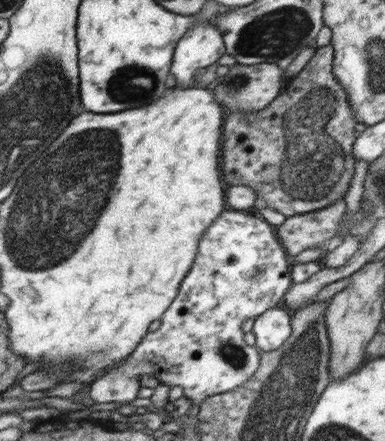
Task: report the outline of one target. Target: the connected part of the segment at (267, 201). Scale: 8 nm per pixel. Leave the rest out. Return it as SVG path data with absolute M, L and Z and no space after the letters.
M329 44L316 47L315 52L294 77L287 81L287 87L281 96L274 99L266 108L250 114L231 113L226 116L224 139L222 140L222 177L228 186L246 185L248 187L266 187L282 189L290 197L274 197L274 191L255 191L253 207L269 207L282 213L286 218L324 207L333 207L333 203L342 199L346 193L348 181L352 179L354 159L350 155L354 133L353 109L348 109L346 97L341 85L338 85L330 73L332 47Z

